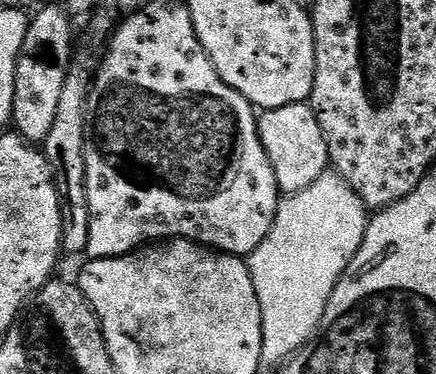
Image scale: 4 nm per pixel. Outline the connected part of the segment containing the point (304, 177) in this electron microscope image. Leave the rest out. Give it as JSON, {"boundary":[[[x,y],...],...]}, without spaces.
{"boundary":[[[295,103],[282,109],[263,112],[258,122],[266,157],[270,157],[274,177],[285,196],[296,195],[302,189],[314,185],[314,181],[318,181],[318,177],[329,170],[326,137],[322,133],[322,125],[318,125],[318,117],[308,103]]]}

